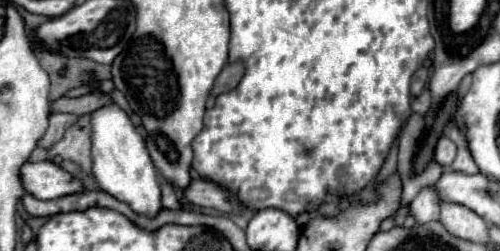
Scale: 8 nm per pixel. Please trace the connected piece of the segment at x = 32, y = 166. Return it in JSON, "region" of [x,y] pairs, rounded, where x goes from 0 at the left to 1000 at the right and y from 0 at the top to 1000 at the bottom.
{"region":[[[54,645],[42,669],[42,717],[58,773],[78,797],[106,797],[166,765],[166,725],[106,645]]]}

